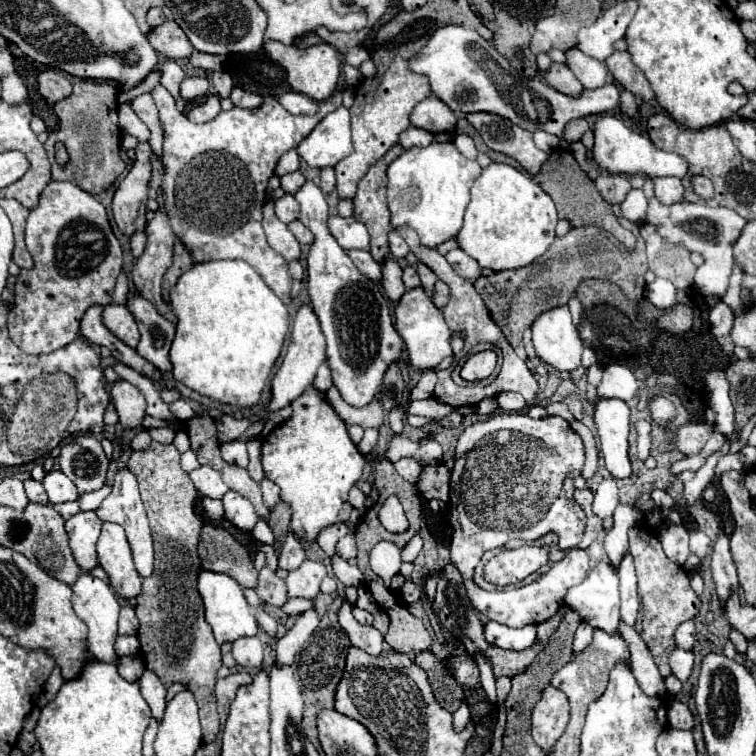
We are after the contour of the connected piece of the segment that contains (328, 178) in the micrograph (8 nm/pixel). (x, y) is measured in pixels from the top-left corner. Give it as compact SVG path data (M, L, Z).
M324 168L320 174L320 188L324 188L324 192L332 192L336 186L336 178L334 178L334 170L332 168Z

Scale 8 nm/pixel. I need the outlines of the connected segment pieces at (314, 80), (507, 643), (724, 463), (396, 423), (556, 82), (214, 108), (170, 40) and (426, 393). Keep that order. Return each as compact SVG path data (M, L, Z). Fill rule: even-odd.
M268 40L268 42L264 44L264 52L266 52L272 60L280 62L280 64L286 68L286 72L288 72L288 82L290 82L290 86L292 86L296 92L302 92L302 94L306 94L306 96L310 96L310 98L314 98L314 100L318 100L318 102L330 98L330 96L336 92L336 84L338 84L340 68L342 68L342 56L340 56L340 52L338 52L334 46L322 42L322 44L316 44L316 46L310 46L310 48L300 50L300 48L296 48L296 46L286 46L286 44L282 44L282 42Z
M490 620L484 626L484 636L486 636L486 640L492 640L492 644L498 648L524 650L534 644L536 624L522 626L522 628L510 628L510 626L502 626L502 624Z
M734 454L734 456L722 456L716 464L716 476L722 476L726 470L744 470L744 464L740 464L738 460L740 454Z
M394 408L390 414L390 428L394 430L394 434L402 434L402 422L404 422L404 412L400 408Z
M554 62L552 68L544 74L544 80L554 90L558 90L566 96L572 96L572 98L578 98L578 94L582 94L582 90L584 90L584 86L578 82L578 78L572 74L572 70L564 64Z
M208 94L206 96L206 102L192 108L186 116L190 122L196 122L196 124L202 124L202 122L210 122L212 118L216 118L220 114L220 98L216 94Z
M174 20L164 22L162 26L156 26L148 34L148 40L160 54L164 54L172 60L190 58L190 54L194 52L194 46L190 44L186 34L182 32L182 28Z
M426 370L422 374L422 380L418 382L418 386L412 390L412 398L418 398L418 400L420 398L432 398L434 396L434 386L436 386L436 372L434 370Z

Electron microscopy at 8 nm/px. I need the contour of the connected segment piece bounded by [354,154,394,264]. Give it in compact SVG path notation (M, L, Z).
M394 154L370 166L354 196L354 218L366 224L370 232L370 254L380 264L388 256L388 232L392 228L386 204L386 168L392 156Z

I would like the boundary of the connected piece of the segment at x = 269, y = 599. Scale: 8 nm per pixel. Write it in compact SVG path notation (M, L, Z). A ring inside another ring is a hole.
M262 544L260 550L266 552L266 566L260 570L256 594L258 594L260 600L266 602L266 604L284 606L286 600L288 600L288 594L286 594L286 582L276 576L278 556L274 554L274 548L272 548L272 546L266 546L266 544Z

